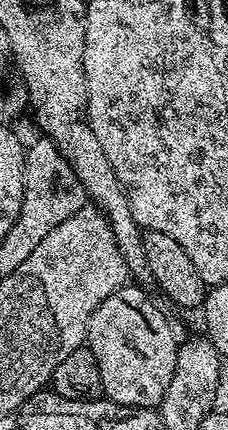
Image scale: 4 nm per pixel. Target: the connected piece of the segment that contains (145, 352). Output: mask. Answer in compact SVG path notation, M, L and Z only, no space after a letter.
M137 285L121 287L95 313L89 322L87 346L95 353L95 361L99 361L99 377L104 398L117 403L118 407L156 408L161 398L167 393L167 385L171 385L171 373L175 373L175 361L179 339L173 336L173 327L165 320L165 315L153 304L151 296Z

